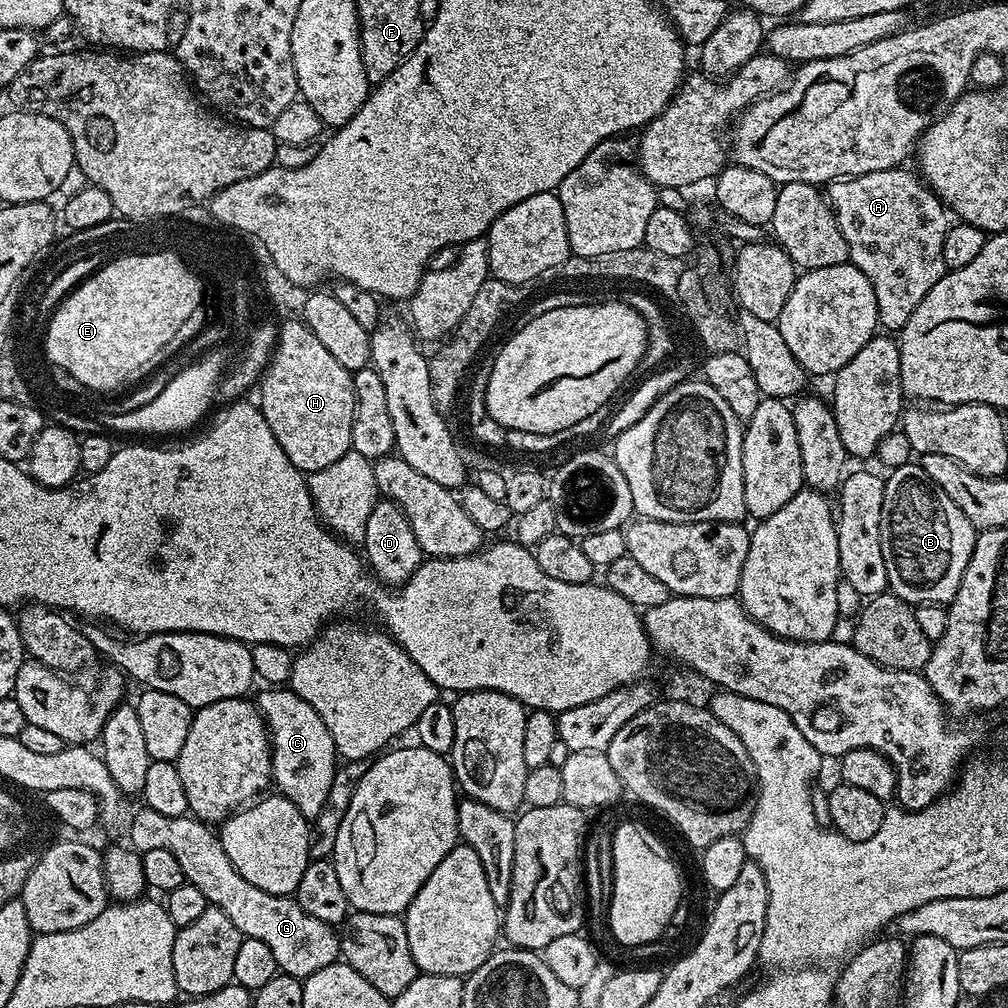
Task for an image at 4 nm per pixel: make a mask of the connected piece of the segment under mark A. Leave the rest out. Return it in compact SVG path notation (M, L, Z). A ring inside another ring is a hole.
M901 166L849 176L832 181L826 188L826 199L835 211L842 238L846 238L848 259L870 278L879 327L892 334L910 322L918 302L944 277L942 242L946 242L950 227L944 201L915 171L906 169Z

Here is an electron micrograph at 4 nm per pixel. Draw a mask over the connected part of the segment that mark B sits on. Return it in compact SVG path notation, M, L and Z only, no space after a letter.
M909 462L891 469L887 473L882 494L882 562L886 566L886 578L891 595L904 600L913 606L934 604L947 606L958 594L958 586L962 582L962 574L966 574L966 566L970 562L970 554L976 545L977 529L946 498L946 494L937 484L921 470L919 463Z

